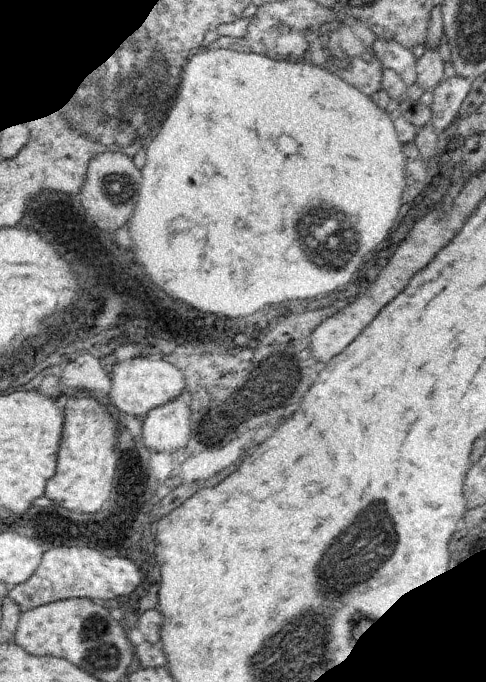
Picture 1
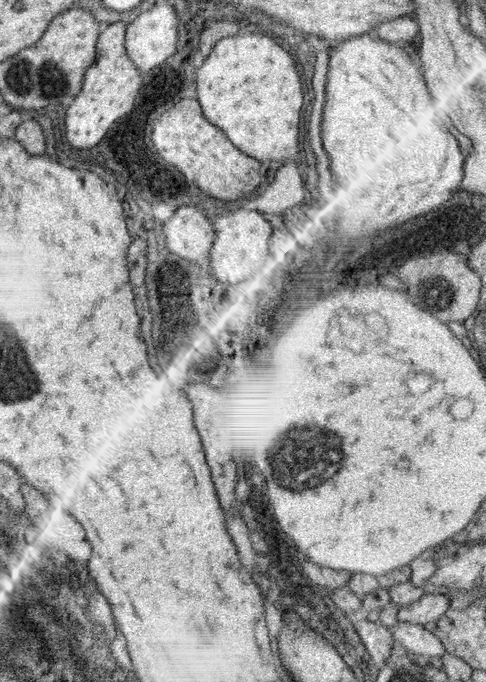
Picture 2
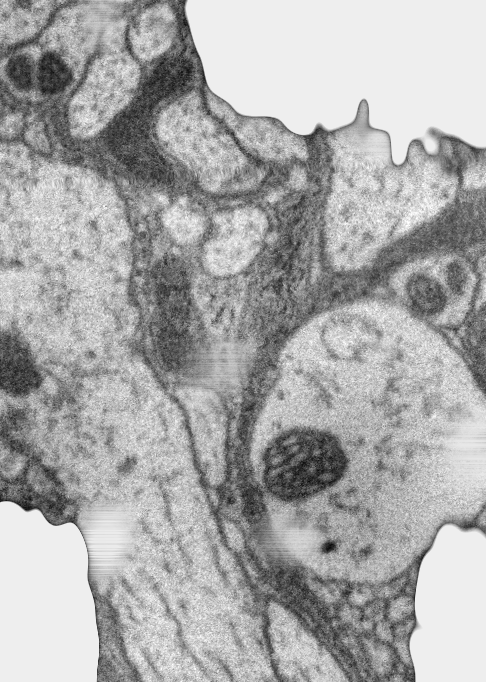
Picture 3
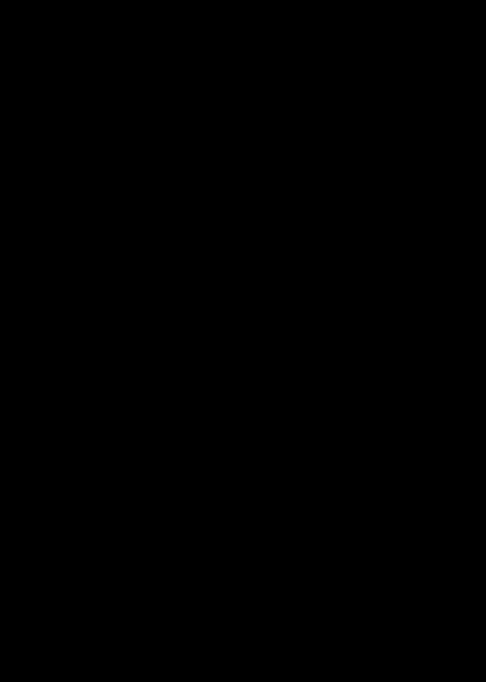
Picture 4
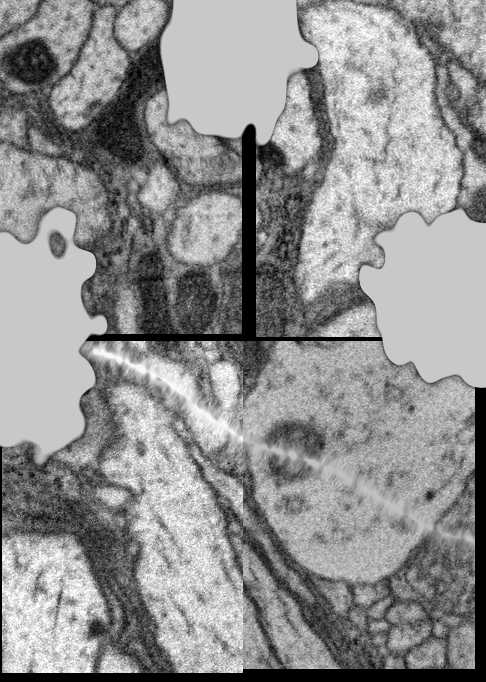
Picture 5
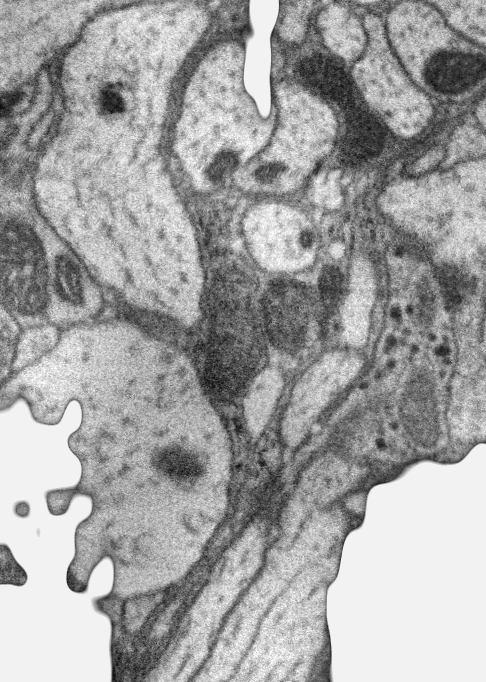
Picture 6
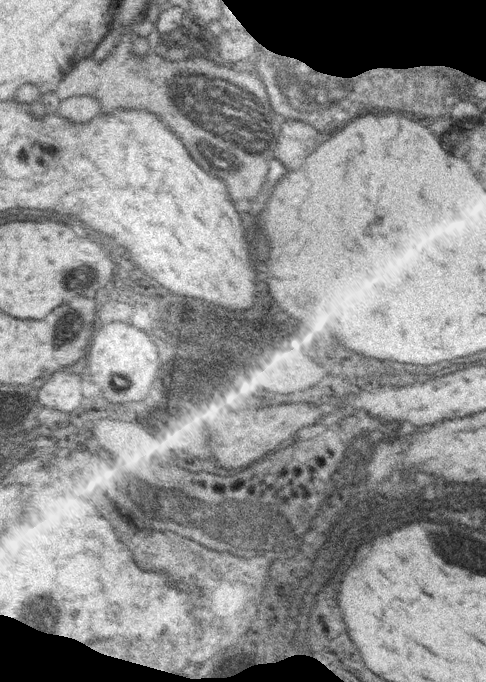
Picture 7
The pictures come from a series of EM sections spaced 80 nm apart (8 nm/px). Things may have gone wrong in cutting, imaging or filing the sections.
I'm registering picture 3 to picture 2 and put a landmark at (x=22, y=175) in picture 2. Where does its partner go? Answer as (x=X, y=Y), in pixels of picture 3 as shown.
(x=27, y=169)

